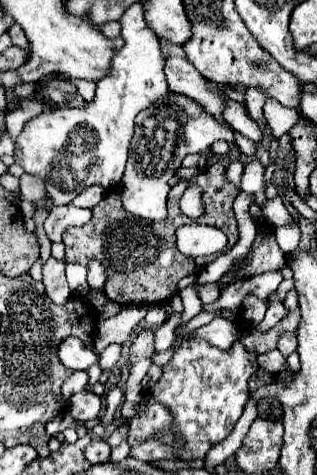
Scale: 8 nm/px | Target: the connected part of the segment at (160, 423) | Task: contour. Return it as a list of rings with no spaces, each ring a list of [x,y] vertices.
[[[145,398],[137,414],[131,418],[131,428],[129,428],[129,444],[137,446],[149,438],[153,438],[161,430],[171,428],[171,414],[165,406],[161,406],[153,398]]]

